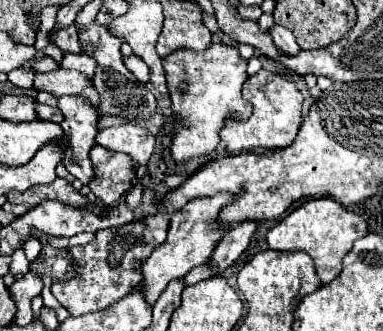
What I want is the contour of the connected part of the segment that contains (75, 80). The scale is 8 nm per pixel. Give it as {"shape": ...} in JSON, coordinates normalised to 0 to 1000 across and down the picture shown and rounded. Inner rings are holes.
{"shape":[[[146,208],[146,215],[131,215],[131,221],[94,221],[89,269],[94,275],[125,275],[141,293],[204,287],[204,293],[219,293],[225,305],[235,305],[240,323],[261,317],[261,287],[251,281],[240,239],[230,239],[209,215]]]}

